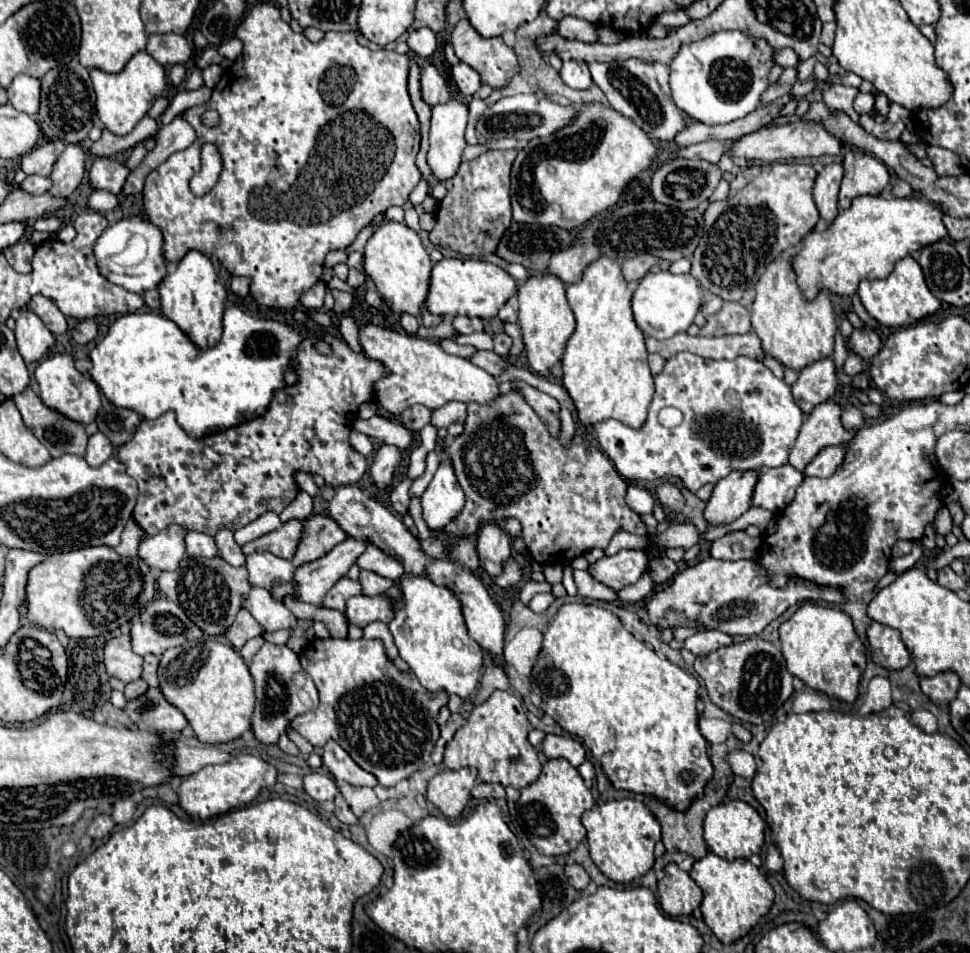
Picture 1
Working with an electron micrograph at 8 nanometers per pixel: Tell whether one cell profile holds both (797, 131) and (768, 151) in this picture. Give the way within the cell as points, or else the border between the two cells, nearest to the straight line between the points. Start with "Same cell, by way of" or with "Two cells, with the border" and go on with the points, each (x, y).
Same cell, by way of (788, 141)

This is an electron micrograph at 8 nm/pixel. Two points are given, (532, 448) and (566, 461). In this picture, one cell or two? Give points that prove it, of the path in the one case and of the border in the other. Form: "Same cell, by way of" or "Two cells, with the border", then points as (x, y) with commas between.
Same cell, by way of (533, 447), (537, 454)

